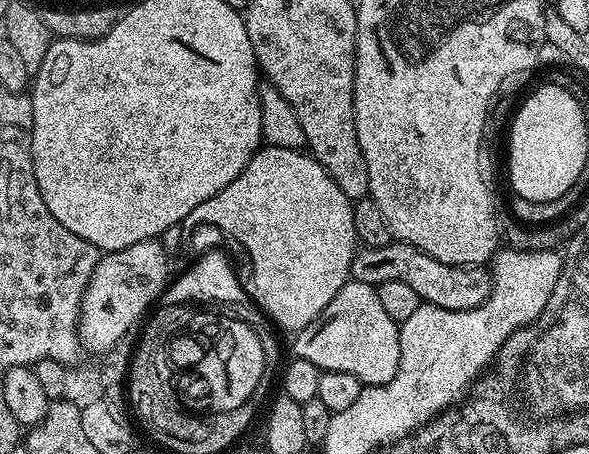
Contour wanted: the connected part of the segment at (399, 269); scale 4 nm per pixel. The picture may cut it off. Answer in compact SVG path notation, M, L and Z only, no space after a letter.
M396 239L389 240L383 247L358 248L353 254L351 277L374 287L383 283L404 283L421 297L424 304L443 307L447 311L471 311L485 302L493 290L493 278L488 268L439 263L439 259L431 259L431 255Z

